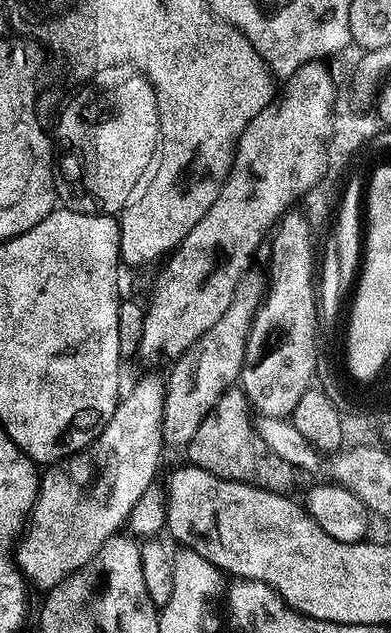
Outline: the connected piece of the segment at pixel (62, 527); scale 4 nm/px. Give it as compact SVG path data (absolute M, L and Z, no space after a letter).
M146 375L130 392L125 392L116 413L100 433L83 451L68 455L65 459L51 463L41 472L38 485L38 500L34 503L28 526L16 543L18 570L31 584L41 589L55 587L64 577L83 567L97 553L100 545L108 541L127 526L136 501L144 489L155 486L158 475L158 462L162 459L162 418L166 404L166 379L158 375Z

